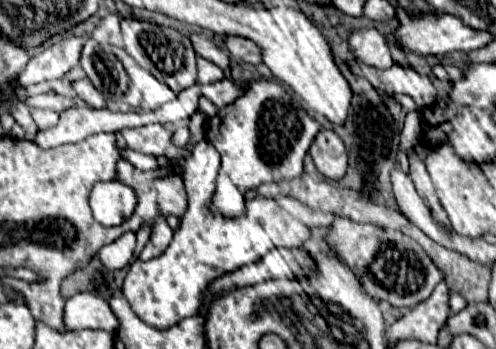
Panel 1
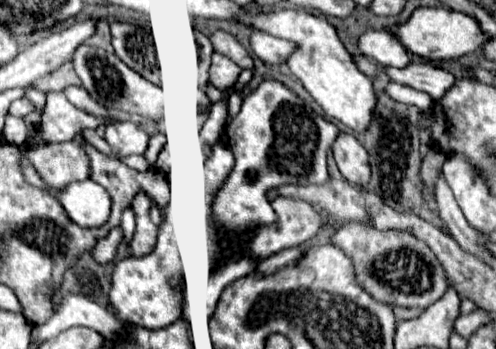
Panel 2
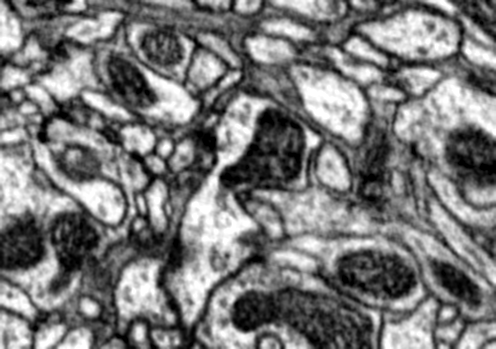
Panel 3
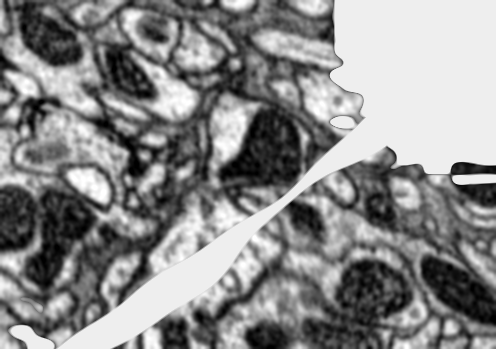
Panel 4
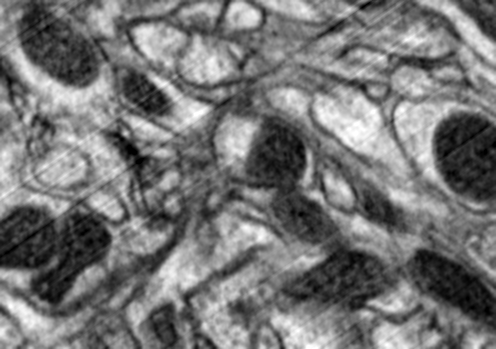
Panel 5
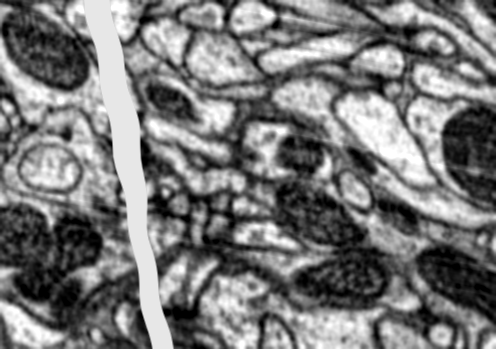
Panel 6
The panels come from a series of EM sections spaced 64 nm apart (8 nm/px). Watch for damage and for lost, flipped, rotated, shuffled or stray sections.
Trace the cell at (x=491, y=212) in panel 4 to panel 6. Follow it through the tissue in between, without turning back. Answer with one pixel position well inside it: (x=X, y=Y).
(x=478, y=152)

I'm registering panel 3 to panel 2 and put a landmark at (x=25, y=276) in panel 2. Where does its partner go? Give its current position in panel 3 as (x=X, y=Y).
(x=38, y=275)

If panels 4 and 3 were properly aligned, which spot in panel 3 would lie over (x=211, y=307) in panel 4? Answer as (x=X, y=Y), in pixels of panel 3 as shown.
(x=197, y=287)

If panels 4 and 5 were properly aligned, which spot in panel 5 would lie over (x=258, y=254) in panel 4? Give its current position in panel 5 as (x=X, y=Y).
(x=249, y=241)

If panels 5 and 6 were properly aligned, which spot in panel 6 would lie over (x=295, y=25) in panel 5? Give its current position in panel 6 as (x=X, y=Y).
(x=310, y=22)

